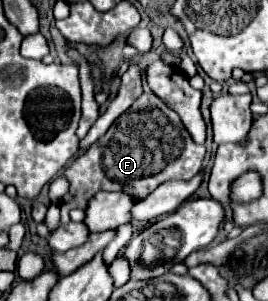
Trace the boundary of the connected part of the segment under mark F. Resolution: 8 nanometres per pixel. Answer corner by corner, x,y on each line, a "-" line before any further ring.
144,91
140,99
112,123
100,141
64,169
70,191
60,201
62,223
70,221
70,209
84,209
86,199
90,199
94,191
120,191
132,199
142,199
150,195
150,187
158,187
164,181
188,181
202,169
204,153
204,145
194,143
180,117
152,91

